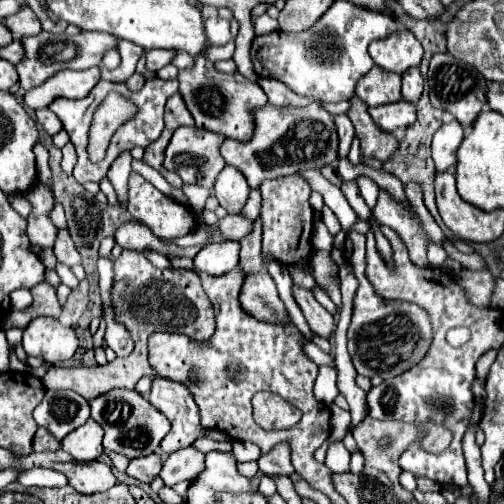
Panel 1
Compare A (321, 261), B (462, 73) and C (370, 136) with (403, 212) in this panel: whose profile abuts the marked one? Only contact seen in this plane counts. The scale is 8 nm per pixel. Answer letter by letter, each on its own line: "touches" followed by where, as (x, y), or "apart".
A: apart
B: apart
C: apart

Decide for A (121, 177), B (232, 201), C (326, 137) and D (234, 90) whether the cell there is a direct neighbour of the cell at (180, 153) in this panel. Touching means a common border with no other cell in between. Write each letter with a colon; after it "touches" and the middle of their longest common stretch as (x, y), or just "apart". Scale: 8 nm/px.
A: apart
B: touches (216, 177)
C: touches (221, 152)
D: touches (211, 131)

